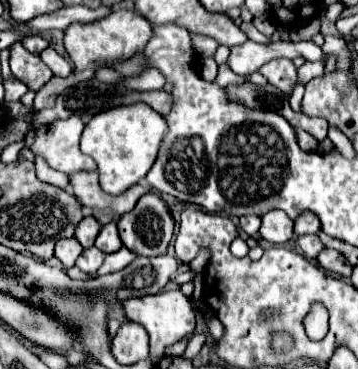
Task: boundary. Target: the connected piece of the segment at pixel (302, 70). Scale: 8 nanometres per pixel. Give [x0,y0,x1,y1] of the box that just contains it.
[297,55,327,83]

